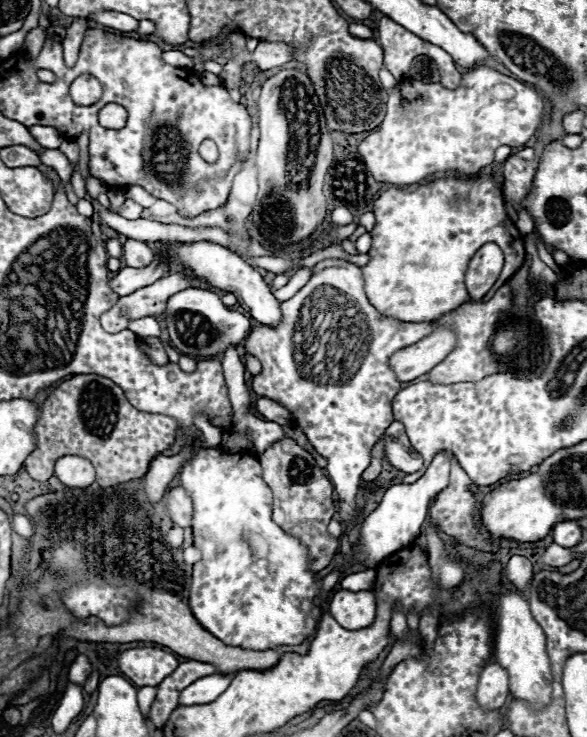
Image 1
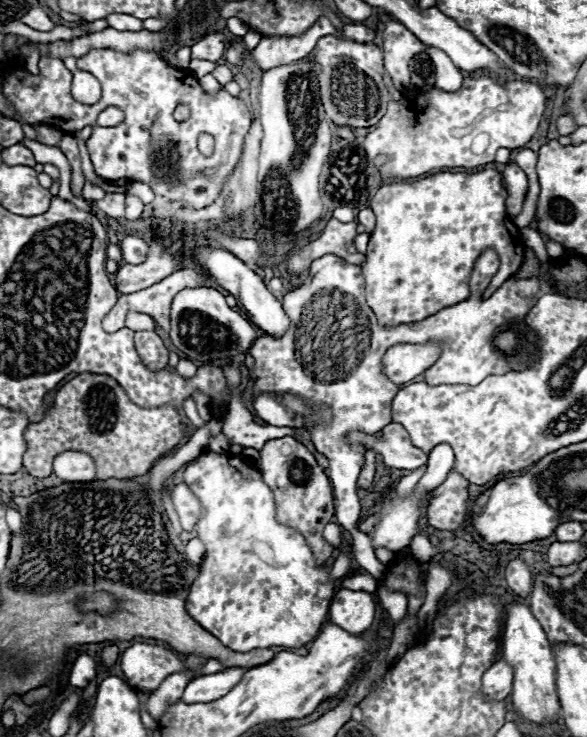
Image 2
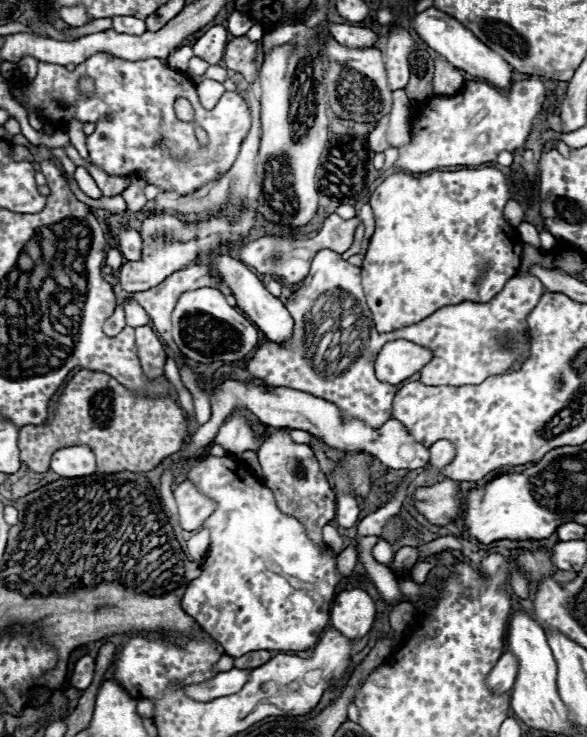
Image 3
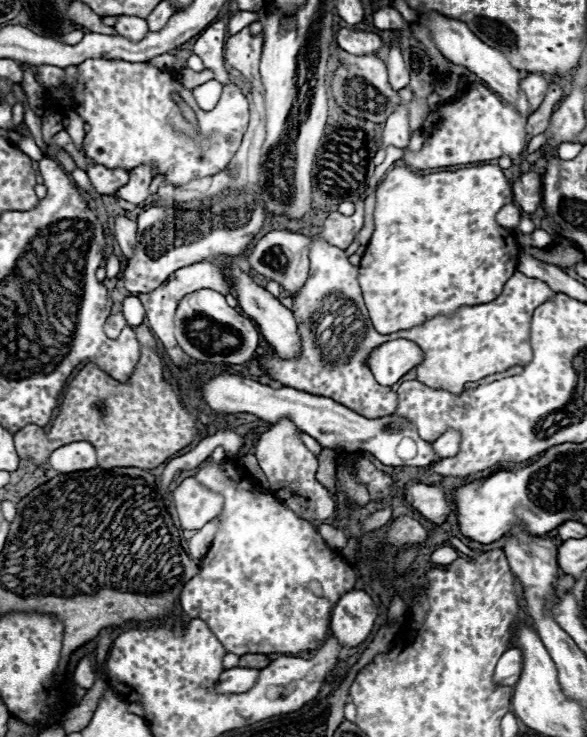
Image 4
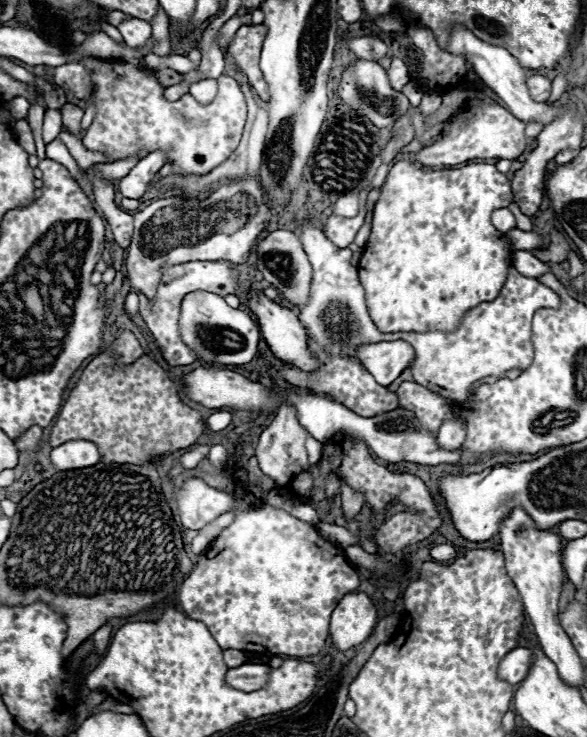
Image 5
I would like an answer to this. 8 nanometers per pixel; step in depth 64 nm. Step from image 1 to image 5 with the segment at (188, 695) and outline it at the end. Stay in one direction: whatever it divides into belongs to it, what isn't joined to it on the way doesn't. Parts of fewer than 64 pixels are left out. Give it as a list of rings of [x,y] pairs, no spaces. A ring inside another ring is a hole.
[[[242,664],[238,668],[230,668],[224,680],[230,688],[252,692],[256,688],[264,688],[268,680],[268,666],[266,664]]]

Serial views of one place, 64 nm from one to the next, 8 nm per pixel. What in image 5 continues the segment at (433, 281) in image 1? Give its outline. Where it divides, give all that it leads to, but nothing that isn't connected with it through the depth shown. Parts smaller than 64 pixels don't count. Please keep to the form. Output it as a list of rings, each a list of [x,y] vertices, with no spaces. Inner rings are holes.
[[[400,160],[396,162],[388,176],[386,182],[380,188],[380,198],[374,206],[374,220],[372,220],[372,234],[364,246],[364,254],[360,258],[358,270],[360,270],[360,284],[366,292],[366,304],[370,310],[370,316],[374,320],[374,324],[378,326],[380,332],[424,332],[430,328],[438,328],[438,330],[456,330],[460,324],[460,316],[464,316],[464,312],[468,312],[470,308],[474,308],[476,304],[494,300],[502,286],[504,280],[508,278],[508,270],[512,268],[512,244],[506,238],[506,234],[498,232],[492,226],[492,212],[504,206],[512,204],[512,190],[510,190],[510,180],[496,170],[496,166],[492,164],[468,164],[464,168],[454,168],[454,170],[424,170],[418,168],[416,164],[412,164],[410,160]]]

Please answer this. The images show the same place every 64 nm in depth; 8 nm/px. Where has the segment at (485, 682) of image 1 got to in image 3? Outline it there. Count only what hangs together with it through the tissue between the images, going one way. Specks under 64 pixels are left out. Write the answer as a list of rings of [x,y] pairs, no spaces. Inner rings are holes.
[[[504,652],[498,660],[498,664],[492,668],[492,672],[486,678],[486,684],[490,688],[490,692],[494,694],[504,694],[514,686],[516,680],[516,672],[518,672],[518,662],[512,654]]]

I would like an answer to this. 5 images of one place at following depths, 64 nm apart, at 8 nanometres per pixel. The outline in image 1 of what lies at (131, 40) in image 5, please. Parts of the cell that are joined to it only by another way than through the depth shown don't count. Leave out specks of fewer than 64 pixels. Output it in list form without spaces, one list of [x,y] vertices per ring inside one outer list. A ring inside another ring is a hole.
[[[98,12],[98,14],[92,14],[90,20],[94,20],[96,24],[102,24],[104,28],[112,28],[112,30],[118,30],[118,32],[134,32],[138,28],[138,22],[128,16],[128,14],[122,14],[122,12]]]

